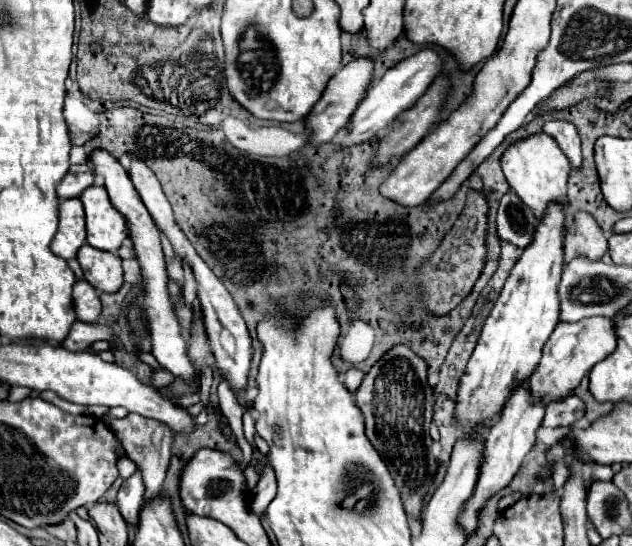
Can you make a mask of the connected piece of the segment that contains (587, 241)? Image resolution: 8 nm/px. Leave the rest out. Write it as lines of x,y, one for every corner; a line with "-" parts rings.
578,211
564,239
564,253
566,253
564,263
568,263
570,257
576,257
576,253
586,253
586,257
602,259
606,251
608,251
608,243
600,223
590,213

